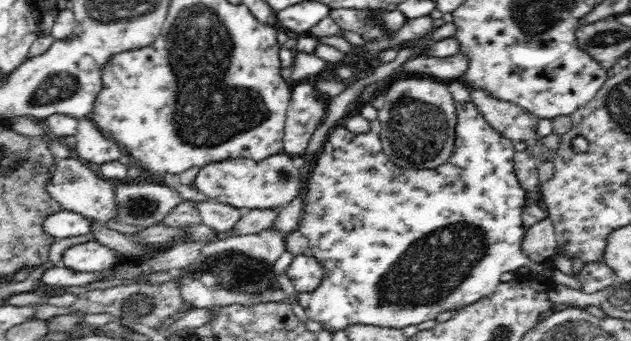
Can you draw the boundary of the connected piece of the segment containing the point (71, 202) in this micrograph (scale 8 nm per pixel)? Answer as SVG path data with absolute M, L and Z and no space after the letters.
M75 155L64 158L54 158L50 165L50 184L45 185L50 197L56 201L62 211L70 211L85 216L91 220L112 220L118 213L114 213L114 187L113 182L100 179L86 162Z

